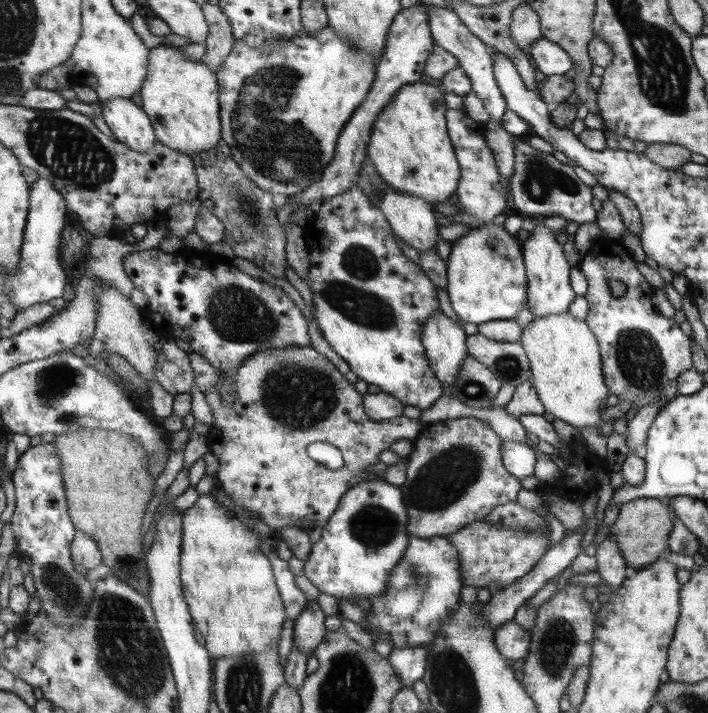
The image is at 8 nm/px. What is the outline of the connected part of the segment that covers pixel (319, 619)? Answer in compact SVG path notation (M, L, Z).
M310 600L299 616L293 620L292 636L293 645L297 645L307 656L313 654L313 649L321 643L323 635L327 632L323 626L323 612L316 601Z

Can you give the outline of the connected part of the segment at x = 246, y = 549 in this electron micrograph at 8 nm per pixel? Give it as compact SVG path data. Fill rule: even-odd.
M209 495L199 496L195 503L183 512L183 536L180 538L180 582L184 601L199 634L205 640L205 649L217 657L233 657L249 651L263 651L280 638L285 610L275 586L271 566L265 554L259 550L259 538L249 532L233 514Z

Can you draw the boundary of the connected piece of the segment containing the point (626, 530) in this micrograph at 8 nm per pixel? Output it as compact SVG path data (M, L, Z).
M639 498L621 504L615 523L609 526L608 540L613 540L627 564L633 572L641 571L656 562L661 552L668 551L669 533L673 528L673 514L662 500Z

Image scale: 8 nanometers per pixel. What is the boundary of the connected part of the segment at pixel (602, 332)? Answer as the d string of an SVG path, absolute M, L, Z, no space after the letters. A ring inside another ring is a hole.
M599 237L577 264L587 281L583 296L588 305L585 322L592 333L597 334L596 341L601 342L600 361L609 394L631 404L630 408L638 409L661 398L657 407L661 410L678 394L677 376L692 368L689 338L675 321L655 312L649 302L654 288L637 272L635 262L627 254L615 254L615 246L615 240ZM609 279L619 280L625 286L625 293L613 297L607 287Z

